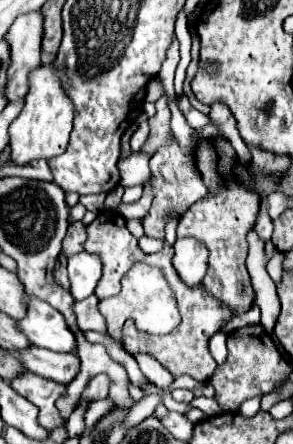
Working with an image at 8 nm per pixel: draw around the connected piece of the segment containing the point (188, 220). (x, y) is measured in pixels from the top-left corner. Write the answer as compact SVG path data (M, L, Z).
M228 178L220 190L208 192L208 196L204 196L200 202L194 202L180 218L178 238L192 236L204 242L210 250L208 274L202 280L206 290L220 302L234 306L236 312L250 310L254 302L254 290L250 284L250 274L246 270L246 254L248 254L246 234L250 228L254 228L259 203L260 198L256 192L248 190L248 186L242 186L238 180Z

